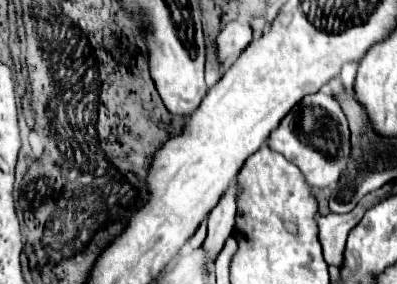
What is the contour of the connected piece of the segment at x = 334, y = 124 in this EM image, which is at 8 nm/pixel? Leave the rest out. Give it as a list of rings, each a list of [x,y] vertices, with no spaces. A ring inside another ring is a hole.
[[[323,91],[307,95],[281,119],[279,127],[269,135],[269,147],[295,163],[303,171],[309,187],[331,187],[345,169],[351,149],[347,119],[333,97],[325,95]]]

